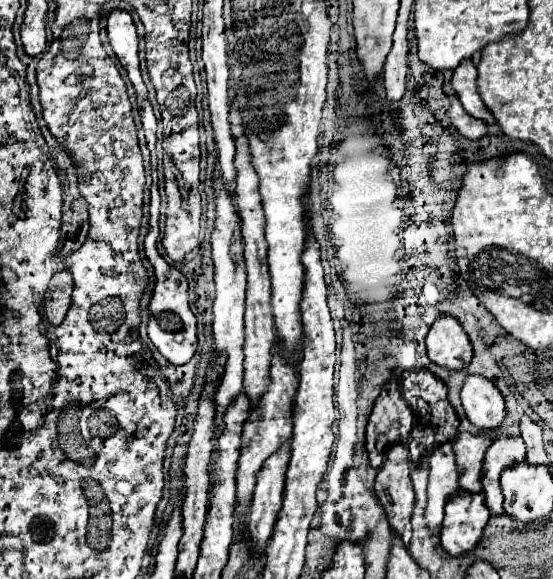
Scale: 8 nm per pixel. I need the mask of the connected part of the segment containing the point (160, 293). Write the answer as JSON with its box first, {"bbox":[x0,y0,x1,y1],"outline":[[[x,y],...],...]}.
{"bbox":[144,212,198,364],"outline":[[[150,212],[150,232],[146,234],[144,240],[144,250],[148,260],[154,266],[154,274],[156,274],[156,288],[152,292],[152,300],[150,300],[150,312],[152,318],[148,322],[148,336],[152,340],[152,344],[158,348],[158,352],[170,362],[170,364],[186,364],[190,362],[190,358],[196,352],[196,344],[198,344],[198,330],[196,330],[196,316],[190,310],[190,300],[188,300],[188,280],[186,276],[170,266],[158,252],[156,248],[156,238],[158,238],[158,212]]]}

